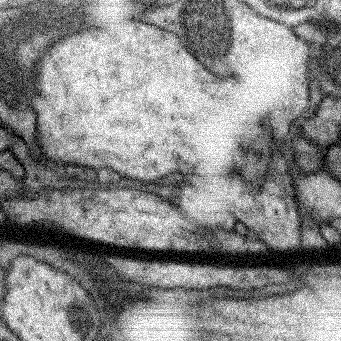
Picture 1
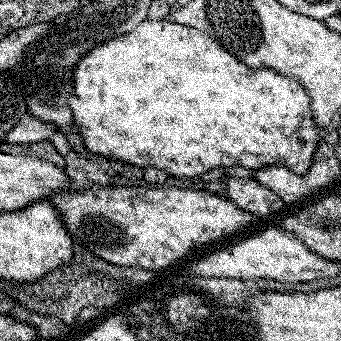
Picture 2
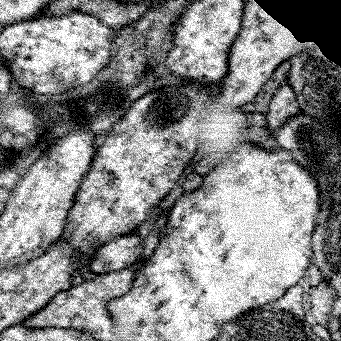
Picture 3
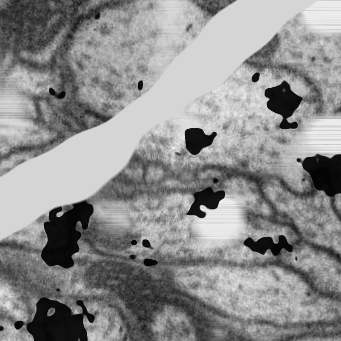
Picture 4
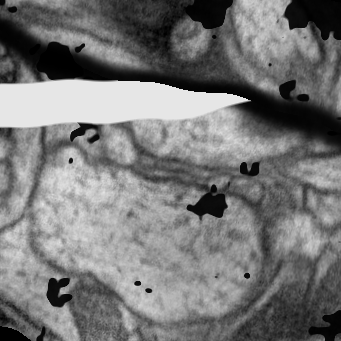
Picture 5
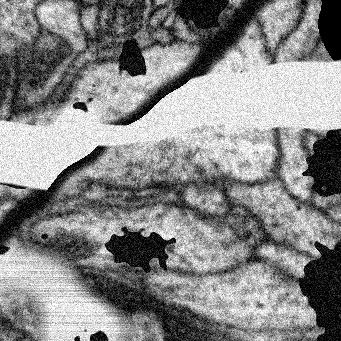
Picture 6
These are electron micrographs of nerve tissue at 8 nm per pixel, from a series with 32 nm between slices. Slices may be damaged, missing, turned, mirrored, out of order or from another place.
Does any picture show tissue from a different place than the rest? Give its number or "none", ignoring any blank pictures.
none

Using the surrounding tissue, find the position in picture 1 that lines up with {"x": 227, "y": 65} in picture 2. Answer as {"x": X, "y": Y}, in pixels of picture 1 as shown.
{"x": 195, "y": 71}

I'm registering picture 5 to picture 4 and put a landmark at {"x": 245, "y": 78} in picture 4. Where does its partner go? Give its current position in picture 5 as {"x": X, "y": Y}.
{"x": 105, "y": 265}

